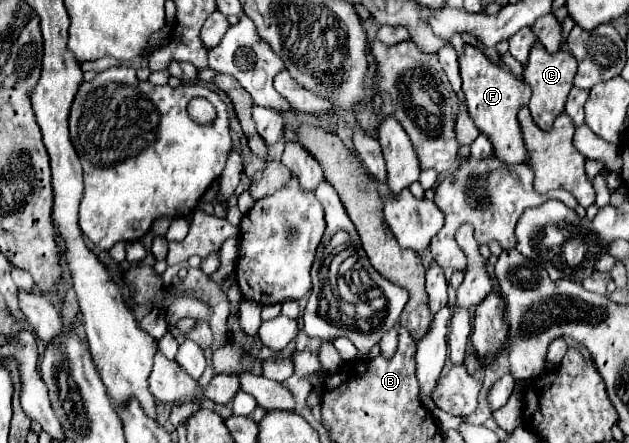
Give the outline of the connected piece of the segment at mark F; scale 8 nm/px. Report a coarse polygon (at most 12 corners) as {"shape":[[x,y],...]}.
{"shape":[[478,47],[458,55],[474,125],[504,163],[528,159],[516,113],[532,89]]}

